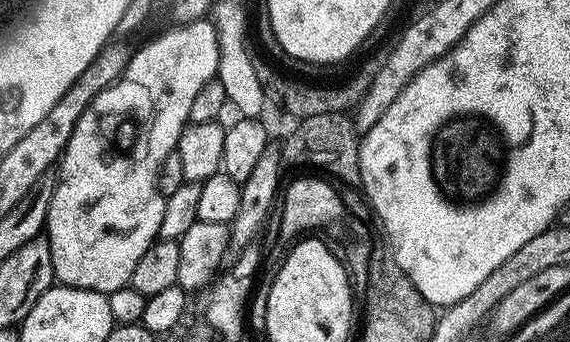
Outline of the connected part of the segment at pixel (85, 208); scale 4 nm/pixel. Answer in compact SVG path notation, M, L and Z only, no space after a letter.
M207 20L176 25L174 28L171 28L168 34L163 34L160 38L155 38L152 42L145 43L140 50L136 49L131 57L127 59L127 67L123 69L123 75L115 82L119 86L121 84L137 84L141 88L141 104L147 104L145 110L139 110L137 114L135 112L101 112L101 110L97 110L97 104L93 104L93 108L85 108L83 114L91 114L91 122L93 122L93 132L89 136L89 138L93 138L93 144L83 144L81 142L81 146L93 146L91 162L83 162L83 156L79 156L79 150L75 150L75 146L65 147L61 155L61 161L57 166L55 191L53 192L52 202L49 204L45 225L45 236L49 240L49 248L53 252L55 276L62 285L76 286L82 290L96 290L102 294L111 295L115 290L126 287L130 283L133 276L133 268L137 268L137 263L141 261L141 256L145 256L145 252L149 252L151 245L160 237L161 222L165 214L166 204L163 195L159 193L158 188L155 186L159 165L165 160L165 156L172 154L178 147L181 132L184 126L188 125L191 117L193 99L197 96L197 92L204 87L204 84L212 81L218 73L219 41L215 36L214 25Z

